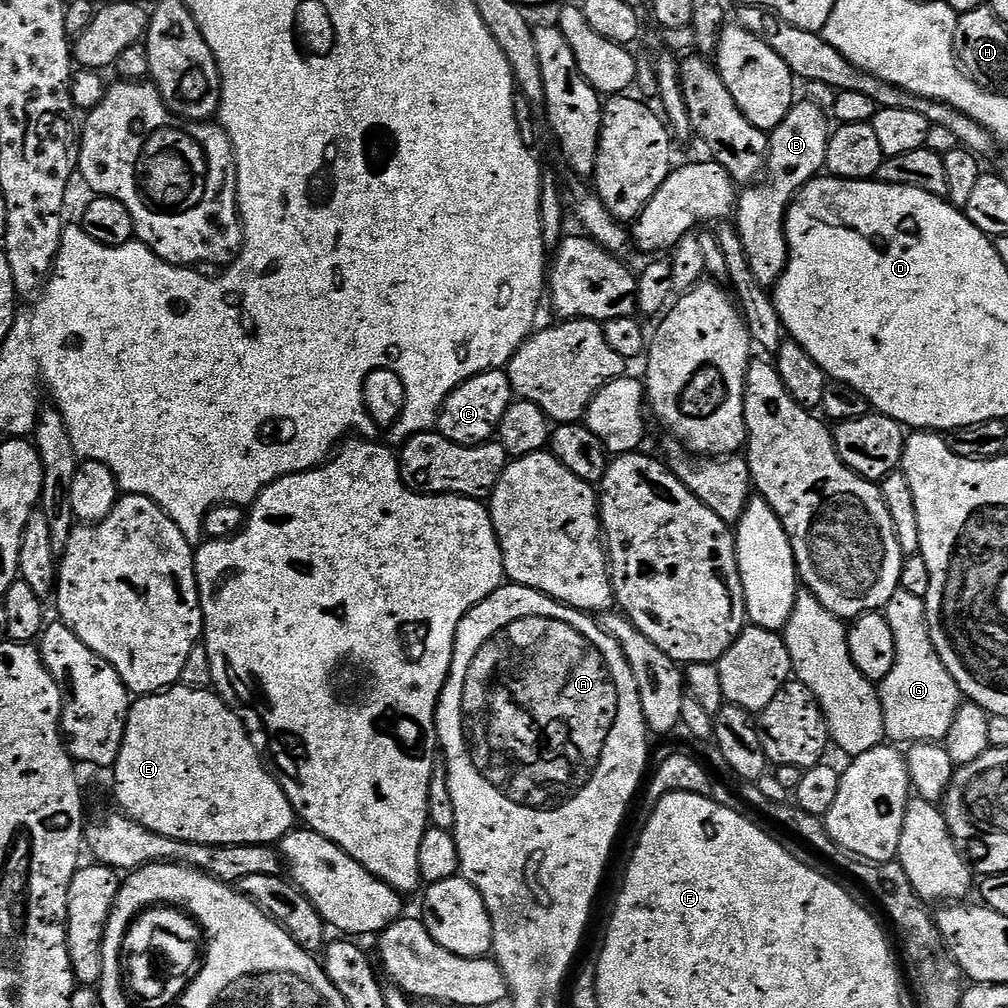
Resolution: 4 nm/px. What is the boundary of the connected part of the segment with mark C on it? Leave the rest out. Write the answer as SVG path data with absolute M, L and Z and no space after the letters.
M493 370L472 376L457 386L444 399L434 428L441 436L450 438L450 442L459 444L486 444L499 433L502 414L511 406L514 399L512 384L507 371Z

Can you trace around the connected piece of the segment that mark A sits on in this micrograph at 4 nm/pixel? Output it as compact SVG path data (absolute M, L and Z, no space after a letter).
M571 615L560 620L560 616L516 616L516 620L508 620L507 626L500 624L500 632L492 632L476 652L472 652L472 660L468 660L468 668L464 668L464 685L462 685L462 702L460 704L460 736L464 736L464 752L468 755L468 764L480 780L490 782L494 786L496 796L504 796L508 804L515 808L524 808L524 812L560 812L560 808L568 808L572 800L584 796L584 788L596 781L596 772L600 772L600 764L604 764L604 748L608 748L608 740L612 740L612 728L616 728L616 720L620 720L620 684L616 684L616 672L612 672L612 664L608 664L608 656L604 656L604 648L599 635L594 631L587 632Z

